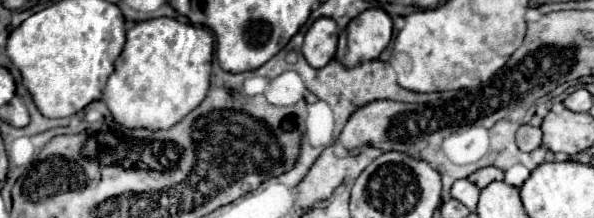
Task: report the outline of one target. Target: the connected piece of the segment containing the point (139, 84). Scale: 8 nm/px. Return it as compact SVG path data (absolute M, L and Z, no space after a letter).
M159 17L137 23L127 31L127 43L119 59L115 61L115 73L107 81L101 101L109 107L113 119L127 129L151 129L167 131L189 115L209 91L211 59L214 55L213 35L203 27L179 23L171 17Z

